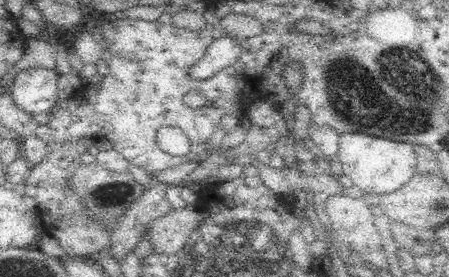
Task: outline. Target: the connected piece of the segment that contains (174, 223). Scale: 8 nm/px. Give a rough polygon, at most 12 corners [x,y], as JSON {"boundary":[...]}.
{"boundary":[[187,205],[150,224],[153,252],[175,254],[205,213]]}

